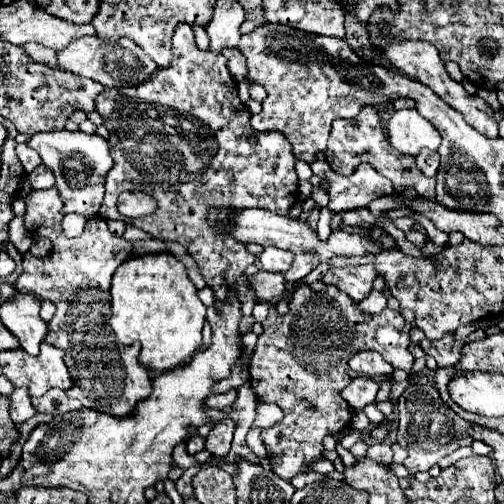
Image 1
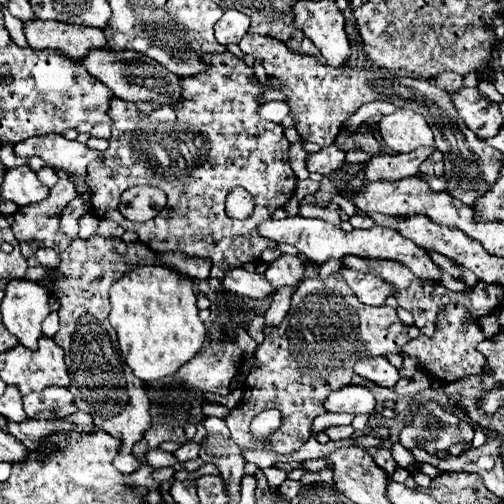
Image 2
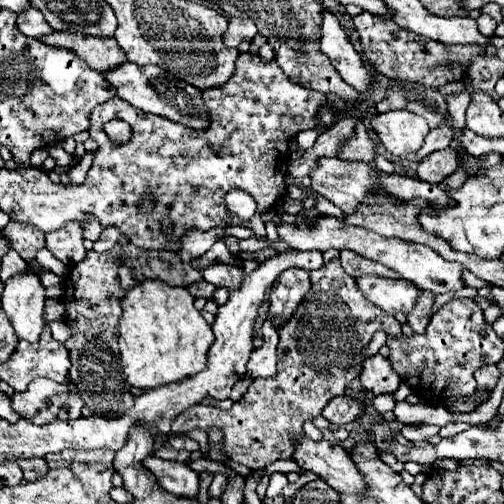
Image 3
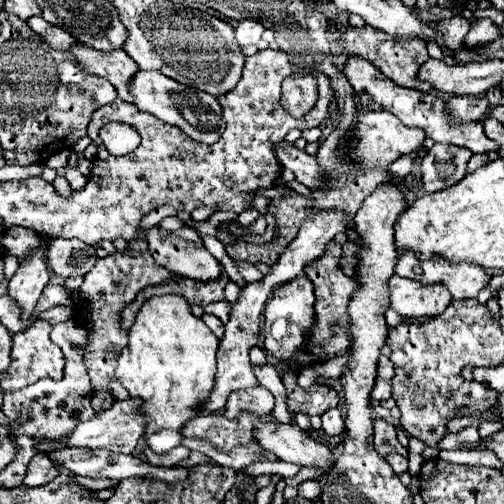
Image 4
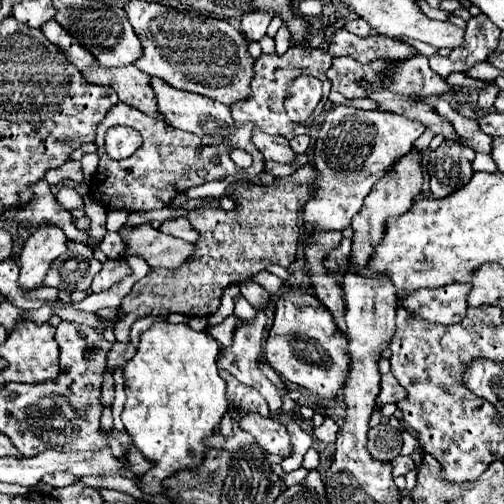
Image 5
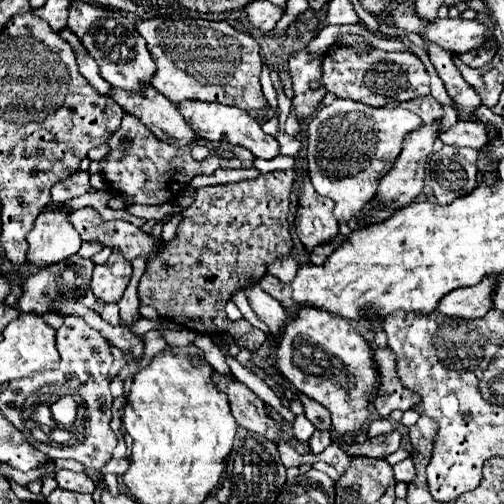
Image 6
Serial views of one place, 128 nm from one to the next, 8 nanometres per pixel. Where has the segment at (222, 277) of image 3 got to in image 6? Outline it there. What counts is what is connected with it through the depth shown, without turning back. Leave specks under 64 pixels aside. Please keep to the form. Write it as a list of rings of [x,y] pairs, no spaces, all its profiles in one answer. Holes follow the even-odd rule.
[[[92,207],[72,212],[70,222],[80,234],[82,242],[100,242],[108,248],[116,246],[126,260],[134,260],[138,256],[152,260],[160,252],[154,236],[146,236],[140,228],[126,220],[106,222]]]

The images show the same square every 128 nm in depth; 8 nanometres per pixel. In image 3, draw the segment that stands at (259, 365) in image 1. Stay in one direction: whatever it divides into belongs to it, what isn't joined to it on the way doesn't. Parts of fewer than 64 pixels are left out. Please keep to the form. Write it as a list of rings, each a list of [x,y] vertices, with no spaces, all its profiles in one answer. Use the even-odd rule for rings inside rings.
[[[338,258],[330,260],[320,270],[310,272],[310,280],[312,290],[306,294],[306,300],[302,300],[302,304],[296,308],[290,322],[284,328],[280,328],[278,374],[268,380],[256,378],[246,396],[234,402],[230,410],[220,410],[218,406],[196,406],[182,412],[172,422],[172,434],[186,434],[194,428],[200,428],[204,432],[210,432],[210,428],[220,428],[224,432],[222,454],[226,456],[226,460],[244,464],[252,470],[264,470],[268,464],[276,460],[290,460],[296,436],[302,434],[302,424],[320,416],[328,400],[332,400],[334,396],[342,396],[346,384],[352,378],[358,378],[358,368],[346,368],[348,360],[352,360],[354,354],[362,352],[368,346],[376,330],[384,330],[390,336],[402,334],[402,326],[392,314],[376,308],[372,302],[364,298],[364,294],[360,294],[354,278],[344,272]]]

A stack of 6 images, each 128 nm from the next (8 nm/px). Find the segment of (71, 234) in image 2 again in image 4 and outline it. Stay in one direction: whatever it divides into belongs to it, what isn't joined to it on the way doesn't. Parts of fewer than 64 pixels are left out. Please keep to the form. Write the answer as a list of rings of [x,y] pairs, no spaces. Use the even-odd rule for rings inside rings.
[[[52,238],[48,250],[48,264],[58,278],[74,278],[88,272],[96,262],[96,248],[80,240]]]

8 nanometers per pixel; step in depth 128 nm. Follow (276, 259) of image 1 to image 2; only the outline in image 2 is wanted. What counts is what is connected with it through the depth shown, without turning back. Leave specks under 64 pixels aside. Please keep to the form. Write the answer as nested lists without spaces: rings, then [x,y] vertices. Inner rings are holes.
[[[282,254],[278,260],[268,264],[266,280],[272,284],[274,290],[280,290],[284,286],[296,288],[304,280],[304,264],[298,256]]]

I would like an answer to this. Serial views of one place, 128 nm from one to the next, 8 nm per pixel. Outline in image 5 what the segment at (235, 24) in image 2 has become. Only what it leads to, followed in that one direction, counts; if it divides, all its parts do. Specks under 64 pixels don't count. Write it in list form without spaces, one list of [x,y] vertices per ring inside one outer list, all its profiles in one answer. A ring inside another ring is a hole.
[[[256,10],[256,12],[246,12],[242,14],[242,32],[248,40],[260,40],[262,36],[266,36],[266,28],[272,20],[272,14],[264,12],[264,10]]]

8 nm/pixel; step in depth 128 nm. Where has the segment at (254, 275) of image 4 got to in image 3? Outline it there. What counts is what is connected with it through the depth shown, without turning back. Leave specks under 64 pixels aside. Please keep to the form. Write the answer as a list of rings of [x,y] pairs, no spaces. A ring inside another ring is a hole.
[[[220,240],[206,252],[204,258],[192,260],[192,266],[202,270],[202,268],[204,268],[206,264],[210,264],[210,262],[224,262],[224,264],[234,264],[234,266],[240,266],[240,268],[242,268],[242,260],[234,258],[234,256],[228,252],[228,246],[226,246],[224,242],[220,242]]]

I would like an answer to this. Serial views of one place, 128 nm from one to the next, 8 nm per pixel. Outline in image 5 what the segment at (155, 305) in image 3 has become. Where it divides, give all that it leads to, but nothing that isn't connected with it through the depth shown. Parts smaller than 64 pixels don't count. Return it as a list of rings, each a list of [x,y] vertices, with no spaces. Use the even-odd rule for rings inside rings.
[[[158,322],[148,332],[142,334],[136,356],[124,366],[126,380],[126,404],[122,410],[122,422],[126,432],[132,436],[134,446],[142,452],[146,460],[154,466],[146,474],[138,476],[138,486],[144,494],[162,494],[166,492],[164,480],[176,476],[180,470],[196,470],[208,452],[204,438],[218,432],[220,420],[228,410],[226,382],[218,376],[218,342],[204,334],[196,332],[186,324],[168,324]]]

